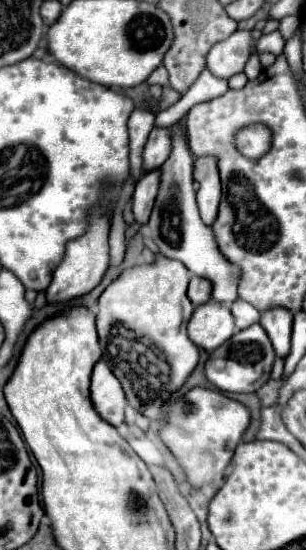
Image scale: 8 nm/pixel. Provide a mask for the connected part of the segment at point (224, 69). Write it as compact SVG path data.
M235 31L231 37L211 47L207 55L207 67L217 77L229 79L231 75L243 71L251 55L251 45L253 45L253 39L249 31Z

